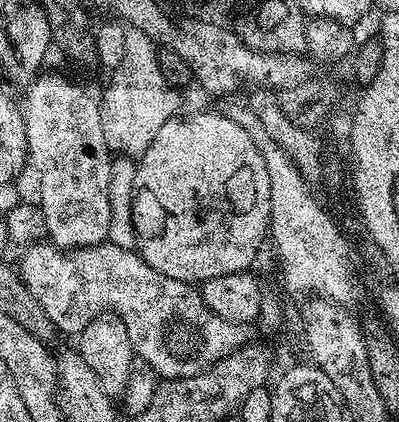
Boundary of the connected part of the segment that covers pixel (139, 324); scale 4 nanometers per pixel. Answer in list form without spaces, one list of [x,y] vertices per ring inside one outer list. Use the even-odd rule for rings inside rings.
[[[36,242],[22,249],[19,264],[17,263],[17,271],[19,277],[25,282],[25,286],[29,290],[29,294],[33,294],[33,298],[37,298],[37,302],[41,302],[41,310],[45,310],[45,314],[49,314],[49,322],[53,322],[53,326],[60,333],[71,332],[78,334],[85,326],[89,326],[89,322],[104,314],[114,314],[118,320],[125,326],[125,330],[129,334],[129,342],[138,359],[146,362],[155,372],[155,375],[163,380],[184,380],[186,376],[195,376],[198,372],[204,372],[211,365],[216,364],[218,360],[223,360],[233,350],[237,350],[244,343],[243,337],[244,325],[239,322],[222,320],[215,312],[210,312],[207,305],[202,303],[197,295],[196,289],[192,285],[181,282],[177,278],[165,278],[165,274],[161,274],[157,270],[153,270],[153,266],[149,266],[139,257],[138,251],[132,249],[123,249],[121,246],[113,245],[108,242],[102,244],[94,244],[88,248],[77,248],[74,250],[64,250],[56,248],[50,242]]]

